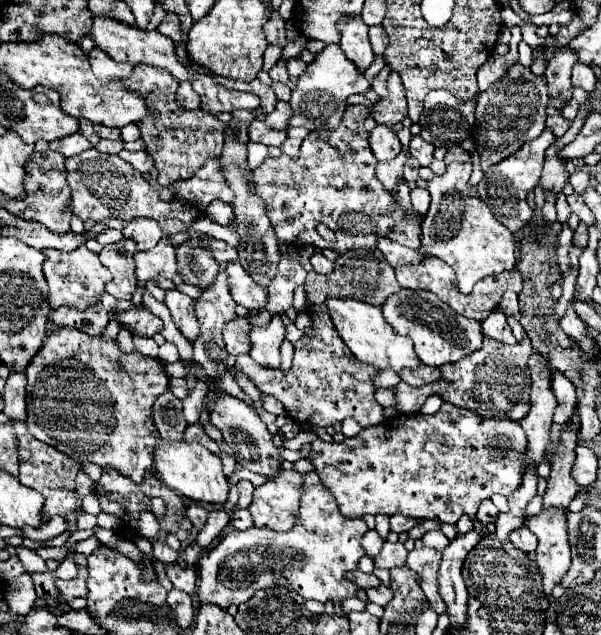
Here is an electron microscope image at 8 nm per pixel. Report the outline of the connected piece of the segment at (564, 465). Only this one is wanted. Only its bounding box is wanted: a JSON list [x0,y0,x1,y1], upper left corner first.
[544,433,580,507]

